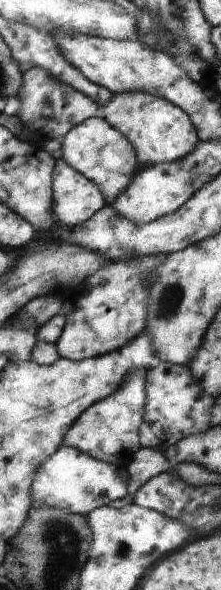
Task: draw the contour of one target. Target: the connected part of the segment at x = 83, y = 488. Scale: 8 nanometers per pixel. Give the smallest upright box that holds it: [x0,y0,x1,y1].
[30,444,128,516]

